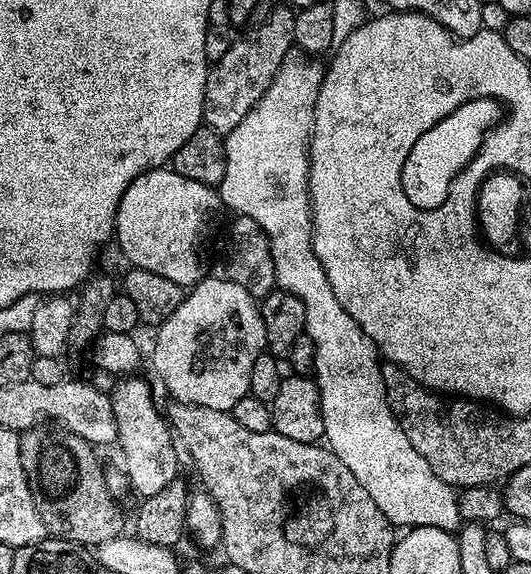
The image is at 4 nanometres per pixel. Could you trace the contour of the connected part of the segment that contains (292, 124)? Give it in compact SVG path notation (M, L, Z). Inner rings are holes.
M292 53L281 64L271 85L262 97L242 117L238 129L231 131L224 139L226 173L218 188L218 199L237 216L253 219L268 235L272 247L272 260L276 270L276 285L279 290L294 293L306 309L305 332L316 350L314 378L320 390L320 408L324 414L324 439L327 446L358 477L358 485L370 493L378 509L400 529L413 527L440 527L455 532L461 526L460 504L457 492L446 481L442 481L426 465L422 453L406 441L406 433L396 420L396 414L388 408L384 396L384 378L380 375L381 364L376 363L371 339L367 333L342 309L334 289L312 248L312 207L308 203L308 145L312 137L312 118L320 92L322 67L314 63L307 54Z

